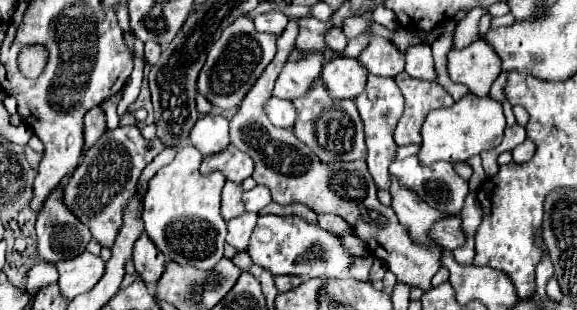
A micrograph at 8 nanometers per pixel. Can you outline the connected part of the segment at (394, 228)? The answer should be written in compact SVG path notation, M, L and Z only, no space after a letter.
M292 18L286 26L286 30L278 36L278 50L274 60L266 66L262 76L256 80L256 84L250 88L250 92L244 96L238 112L230 120L230 140L236 148L244 150L246 154L252 156L256 162L252 178L270 188L272 200L280 206L288 204L304 204L316 214L336 214L344 218L352 232L368 244L372 250L372 256L388 264L388 270L392 270L398 278L398 282L408 284L410 288L420 288L420 290L430 290L432 288L432 276L438 272L440 264L440 254L442 250L436 244L424 246L416 244L408 230L400 226L396 214L392 208L384 206L378 196L376 196L376 186L374 180L366 168L364 160L358 162L338 162L338 164L322 164L314 152L310 152L298 138L294 138L292 130L286 128L276 128L270 124L268 116L262 114L262 108L266 100L272 98L272 88L274 82L288 60L290 52L294 50L294 42L298 36L298 18Z

